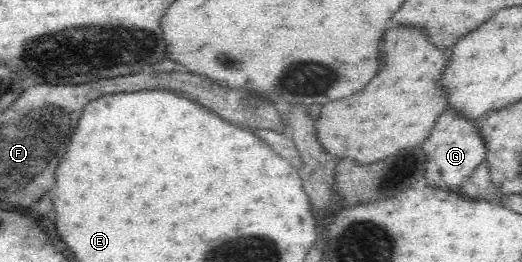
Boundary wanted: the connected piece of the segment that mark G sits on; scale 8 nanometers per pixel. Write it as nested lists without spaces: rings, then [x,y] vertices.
[[[446,109],[440,114],[440,118],[436,120],[436,126],[432,128],[432,134],[420,146],[427,157],[424,166],[427,185],[458,193],[461,184],[486,159],[488,150],[480,131],[474,127],[475,121],[452,109]]]

